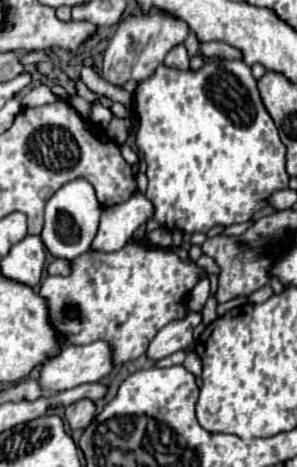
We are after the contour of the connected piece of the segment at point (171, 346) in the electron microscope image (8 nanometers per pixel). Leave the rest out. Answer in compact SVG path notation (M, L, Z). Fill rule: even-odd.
M187 313L185 319L179 319L179 323L169 323L163 327L155 339L149 343L145 357L151 361L159 361L163 357L173 355L181 349L193 349L193 329L201 323L201 313Z

